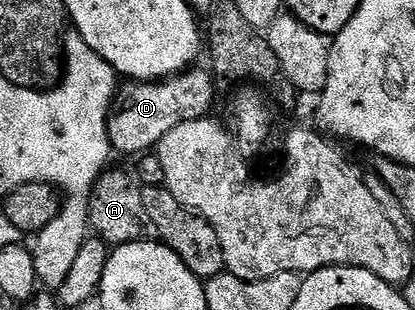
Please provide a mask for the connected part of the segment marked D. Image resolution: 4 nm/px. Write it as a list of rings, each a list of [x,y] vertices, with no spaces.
[[[190,69],[187,73],[175,72],[173,75],[162,78],[161,81],[130,81],[117,90],[110,106],[110,116],[106,119],[106,135],[110,141],[111,150],[118,153],[134,153],[142,155],[153,150],[158,141],[172,131],[172,127],[180,127],[180,123],[201,121],[207,116],[210,104],[214,101],[215,78],[202,69]]]

